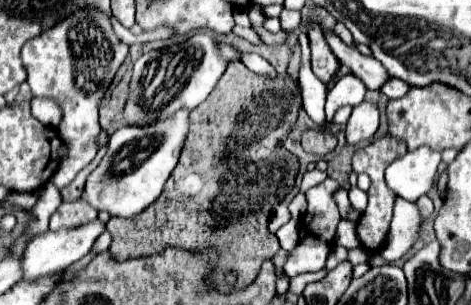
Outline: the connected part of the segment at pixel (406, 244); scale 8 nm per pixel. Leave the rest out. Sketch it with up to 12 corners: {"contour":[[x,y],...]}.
{"contour":[[396,197],[386,263],[400,259],[418,239],[418,207]]}

